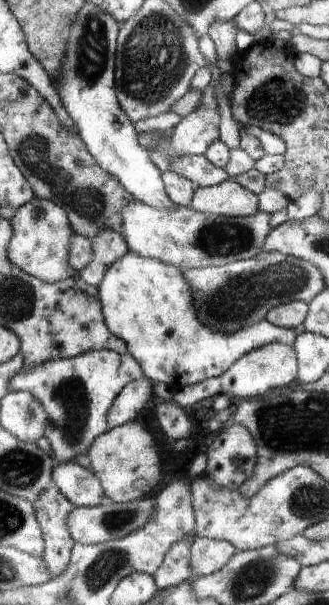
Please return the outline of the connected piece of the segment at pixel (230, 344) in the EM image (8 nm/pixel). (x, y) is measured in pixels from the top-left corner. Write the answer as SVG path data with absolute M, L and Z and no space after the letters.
M131 250L125 257L121 257L111 265L98 291L109 329L113 335L120 336L125 343L128 343L128 353L139 361L146 377L153 383L164 383L177 391L206 379L222 376L240 357L259 347L277 342L288 344L289 347L294 346L298 336L293 329L273 325L268 319L251 327L243 327L237 333L213 331L213 327L201 323L200 316L197 315L193 283L185 279L181 268L139 255Z

